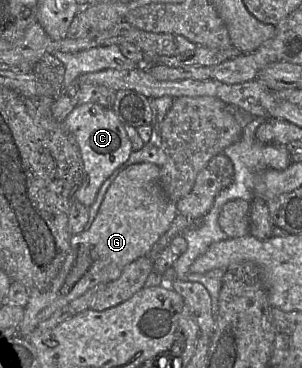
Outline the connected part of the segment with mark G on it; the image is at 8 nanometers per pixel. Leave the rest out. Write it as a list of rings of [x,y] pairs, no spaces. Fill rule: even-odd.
[[[140,163],[120,172],[108,188],[90,229],[72,235],[69,253],[50,286],[44,291],[30,292],[17,336],[28,338],[42,321],[87,290],[119,278],[127,265],[147,256],[177,214],[176,203],[166,196],[160,185],[160,167]]]

